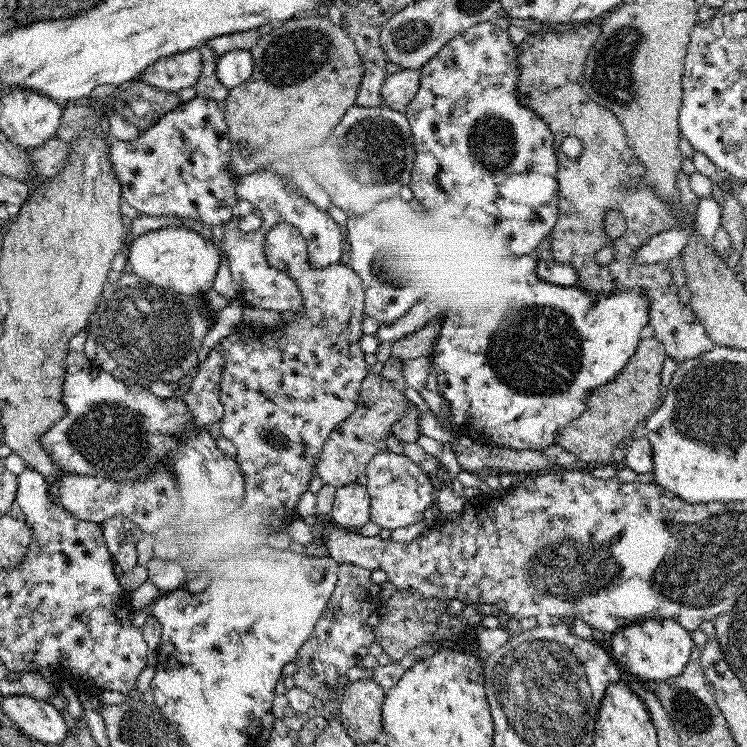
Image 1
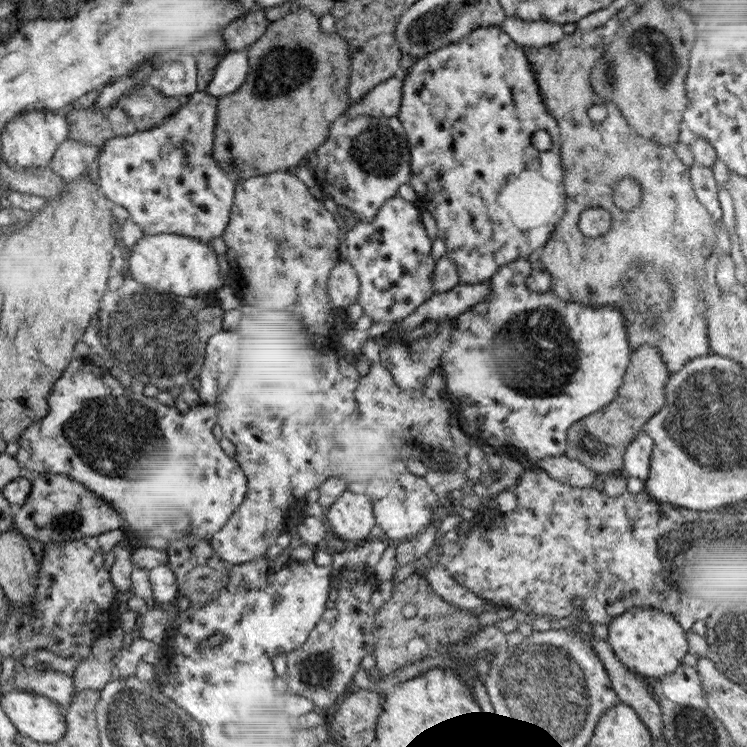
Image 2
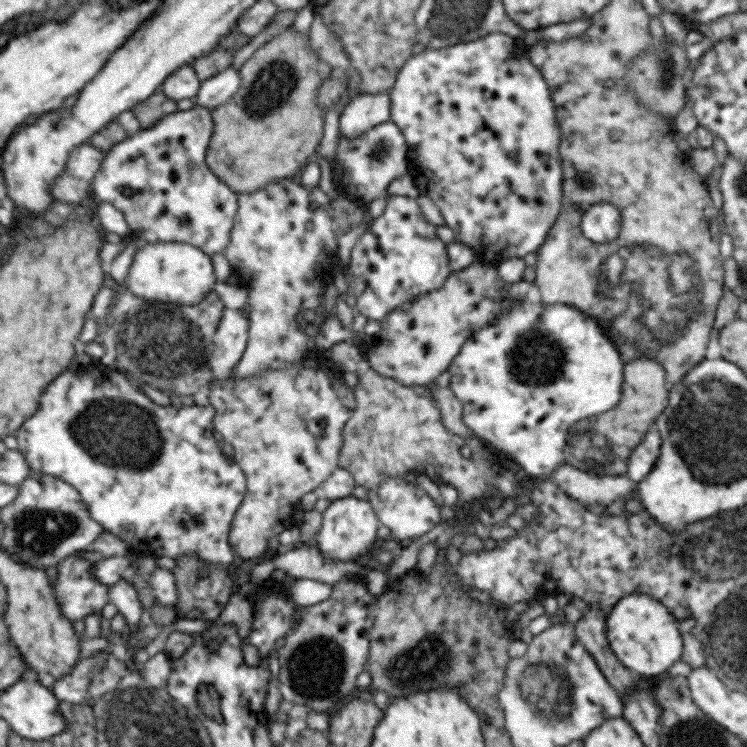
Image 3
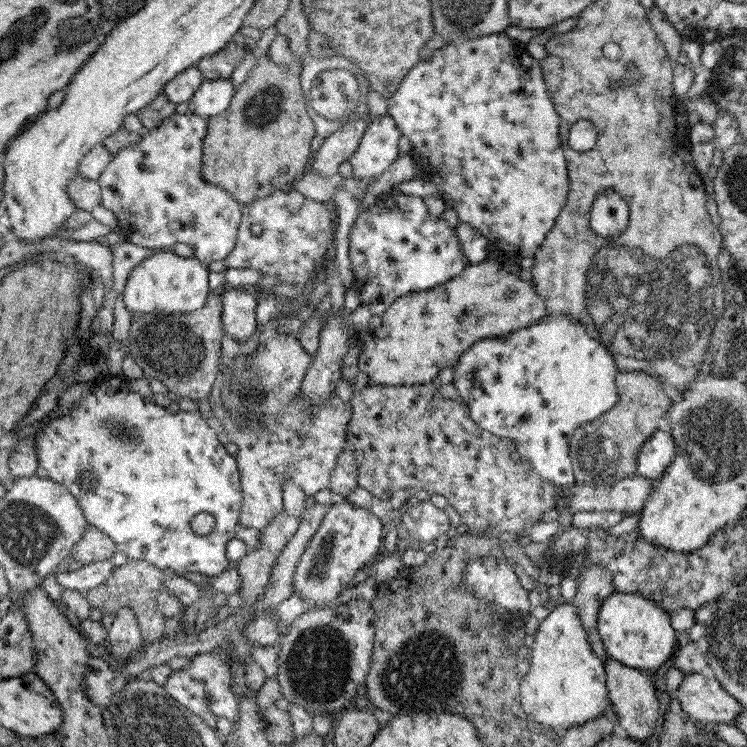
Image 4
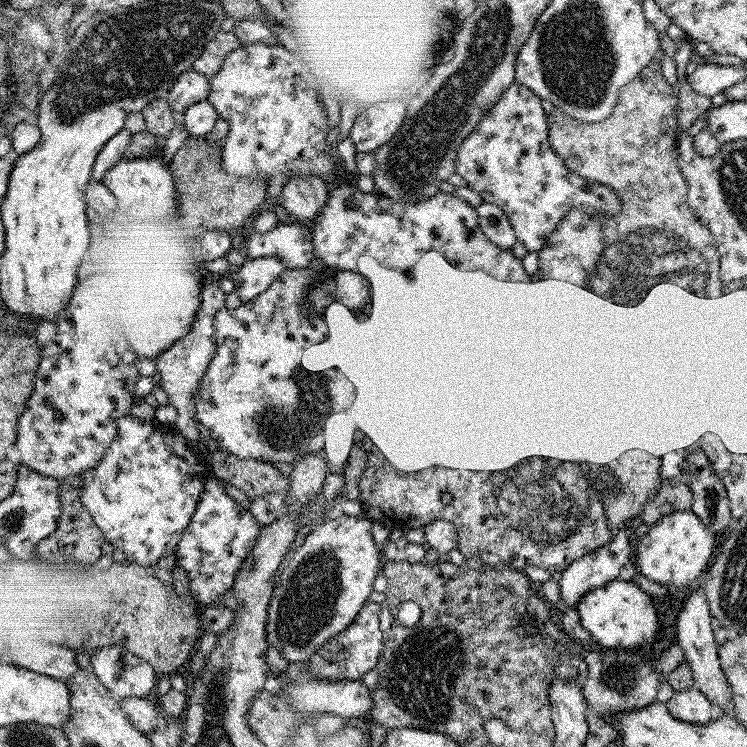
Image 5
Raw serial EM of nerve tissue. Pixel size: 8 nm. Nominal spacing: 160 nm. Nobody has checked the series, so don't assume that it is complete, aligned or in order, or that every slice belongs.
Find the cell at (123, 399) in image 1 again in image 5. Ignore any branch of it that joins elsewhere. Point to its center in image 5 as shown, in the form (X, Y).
(144, 495)

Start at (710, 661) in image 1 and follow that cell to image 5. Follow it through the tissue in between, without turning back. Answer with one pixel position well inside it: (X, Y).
(691, 707)

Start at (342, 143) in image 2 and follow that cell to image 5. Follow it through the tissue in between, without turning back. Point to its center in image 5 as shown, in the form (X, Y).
(378, 124)

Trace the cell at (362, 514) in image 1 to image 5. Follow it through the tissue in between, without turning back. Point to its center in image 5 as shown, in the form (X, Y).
(328, 580)

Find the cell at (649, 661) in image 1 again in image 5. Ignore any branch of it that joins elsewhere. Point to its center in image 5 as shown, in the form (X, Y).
(619, 615)

